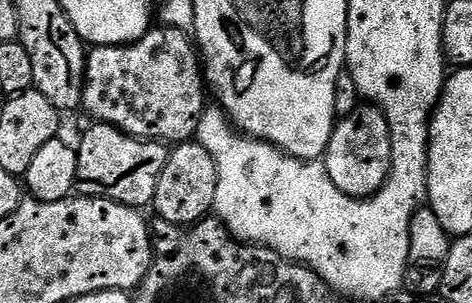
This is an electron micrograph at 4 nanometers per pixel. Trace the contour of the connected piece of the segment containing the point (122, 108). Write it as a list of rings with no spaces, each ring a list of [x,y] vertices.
[[[156,25],[133,43],[120,43],[117,47],[93,46],[88,51],[82,111],[89,115],[89,120],[116,127],[136,139],[154,139],[165,145],[175,145],[189,142],[195,136],[206,106],[204,91],[206,95],[202,60],[193,40],[178,29]]]

